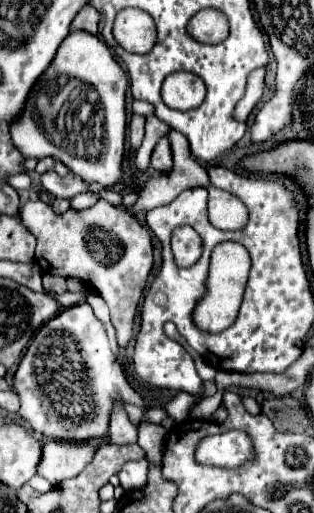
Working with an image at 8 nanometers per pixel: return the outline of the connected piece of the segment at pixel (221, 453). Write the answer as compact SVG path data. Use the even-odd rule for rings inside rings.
M227 431L221 435L203 437L195 449L199 465L237 469L255 459L255 447L245 431Z

